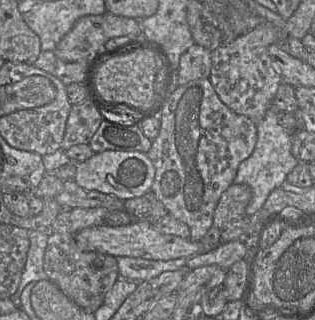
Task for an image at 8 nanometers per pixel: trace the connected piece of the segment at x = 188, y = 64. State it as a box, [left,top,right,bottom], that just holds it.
[178,43,212,86]

